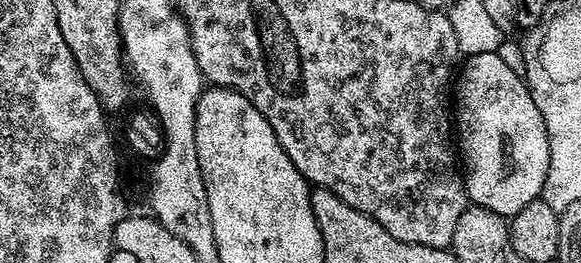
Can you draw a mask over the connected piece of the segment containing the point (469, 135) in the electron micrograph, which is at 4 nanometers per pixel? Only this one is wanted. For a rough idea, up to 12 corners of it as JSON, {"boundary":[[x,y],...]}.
{"boundary":[[498,51],[456,79],[469,202],[509,217],[541,196],[550,146]]}

